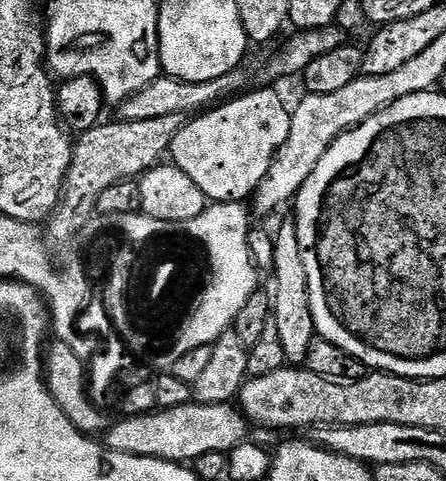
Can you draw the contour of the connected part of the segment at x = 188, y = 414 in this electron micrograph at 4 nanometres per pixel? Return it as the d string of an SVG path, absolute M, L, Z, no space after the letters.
M190 401L175 407L153 411L150 415L131 415L118 418L105 431L103 443L110 451L166 459L169 463L189 465L207 453L228 453L250 438L250 424L240 410L227 403L211 405Z

